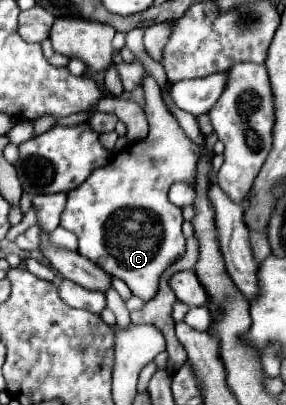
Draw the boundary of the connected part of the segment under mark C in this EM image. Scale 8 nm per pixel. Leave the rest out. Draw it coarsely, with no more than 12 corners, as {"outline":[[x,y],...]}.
{"outline":[[145,74],[147,138],[69,190],[79,252],[151,300],[199,146]]}

